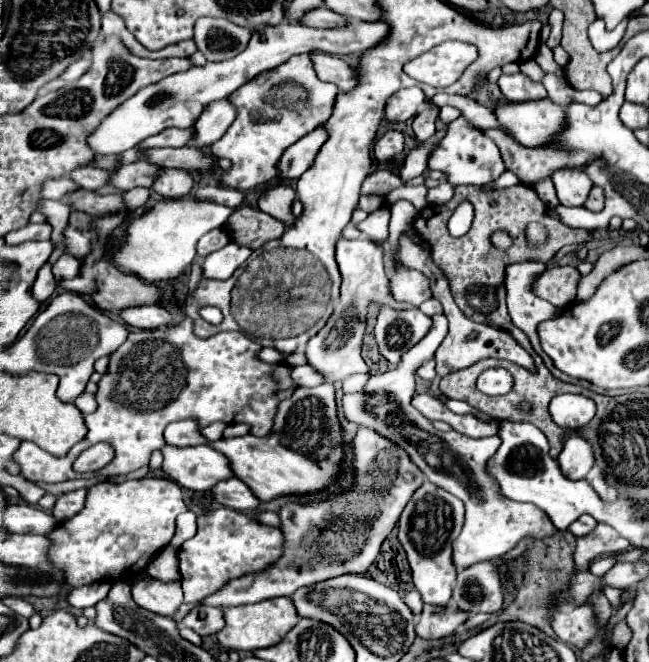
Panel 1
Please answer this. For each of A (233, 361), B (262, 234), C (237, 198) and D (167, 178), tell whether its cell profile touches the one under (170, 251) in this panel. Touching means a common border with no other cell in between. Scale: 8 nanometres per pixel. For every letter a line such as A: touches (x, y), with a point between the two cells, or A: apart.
A: apart
B: touches (229, 217)
C: touches (224, 204)
D: touches (175, 199)

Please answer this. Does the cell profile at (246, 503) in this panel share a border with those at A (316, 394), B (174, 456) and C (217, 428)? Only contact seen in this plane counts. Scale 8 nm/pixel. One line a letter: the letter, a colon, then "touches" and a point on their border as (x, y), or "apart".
A: touches (248, 487)
B: touches (222, 480)
C: apart

